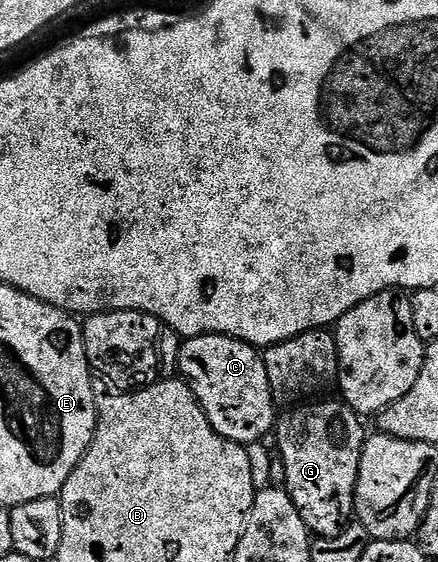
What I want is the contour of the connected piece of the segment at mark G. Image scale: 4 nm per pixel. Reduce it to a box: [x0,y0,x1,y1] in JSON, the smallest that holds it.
[275,401,367,541]

